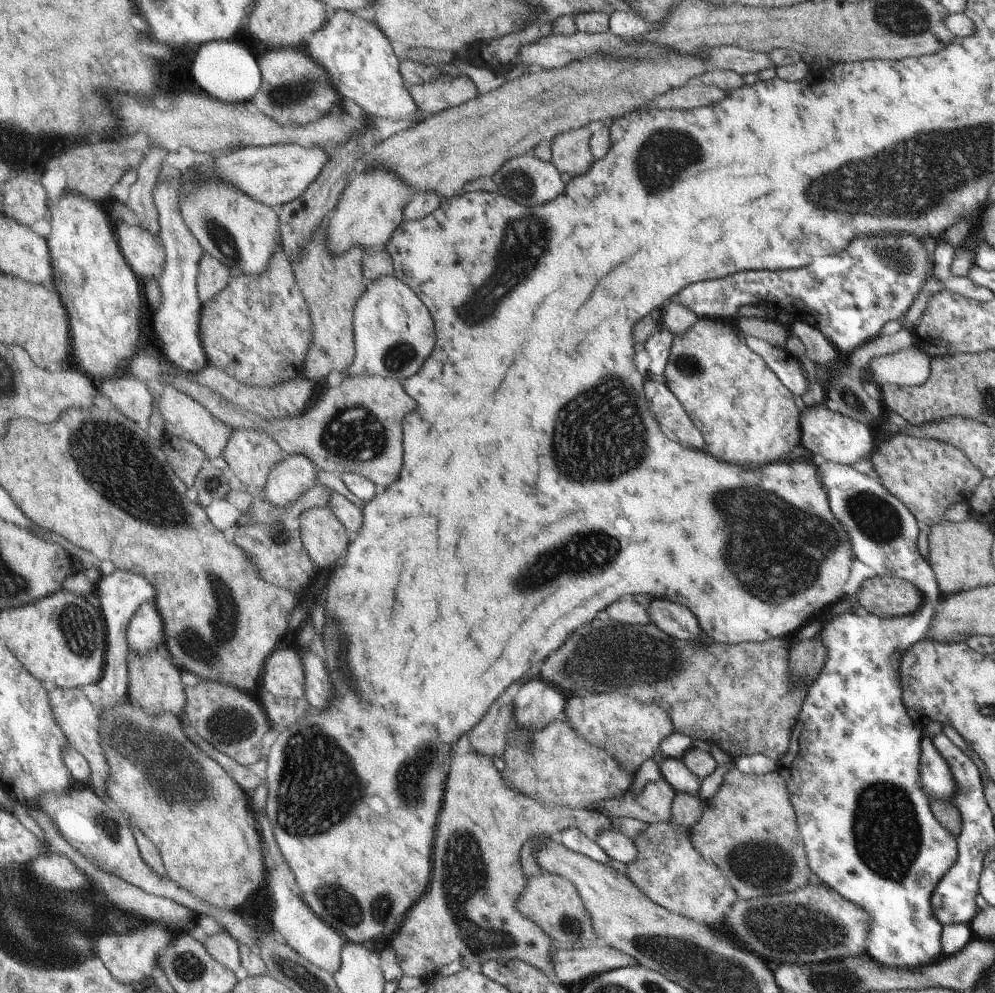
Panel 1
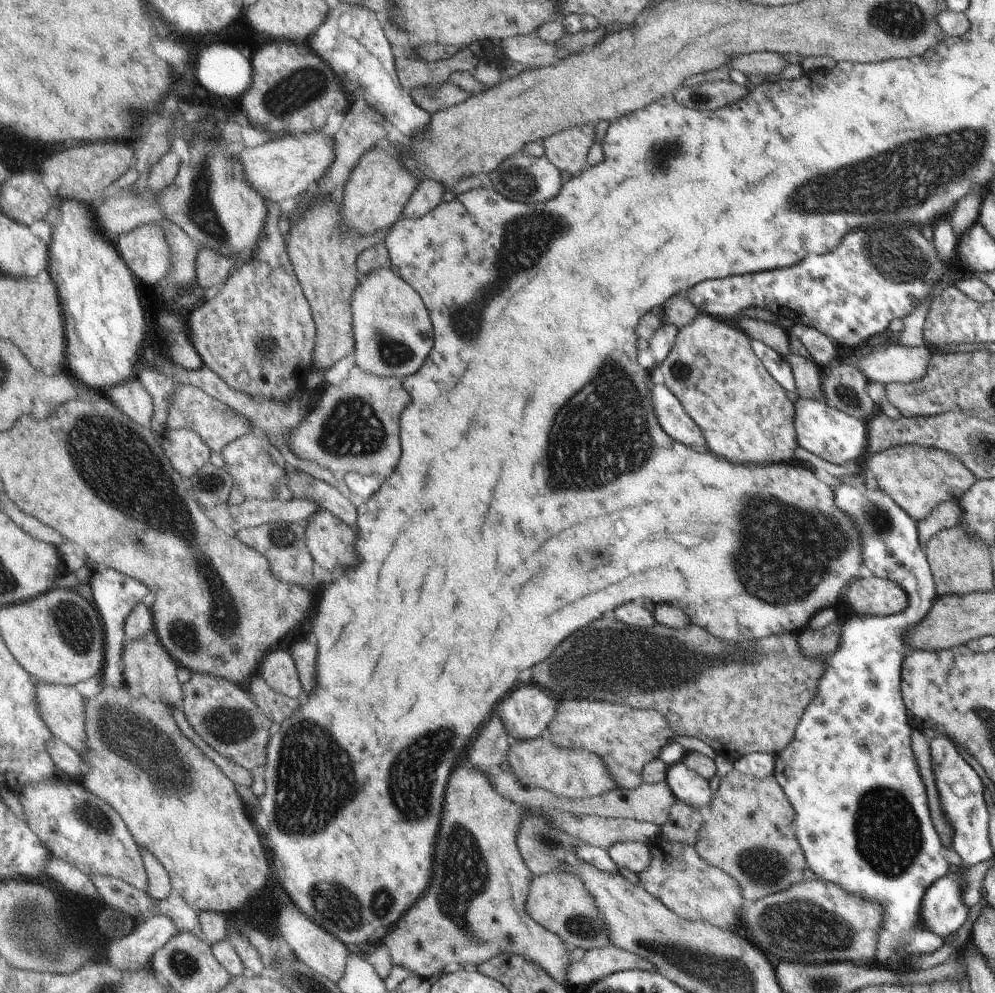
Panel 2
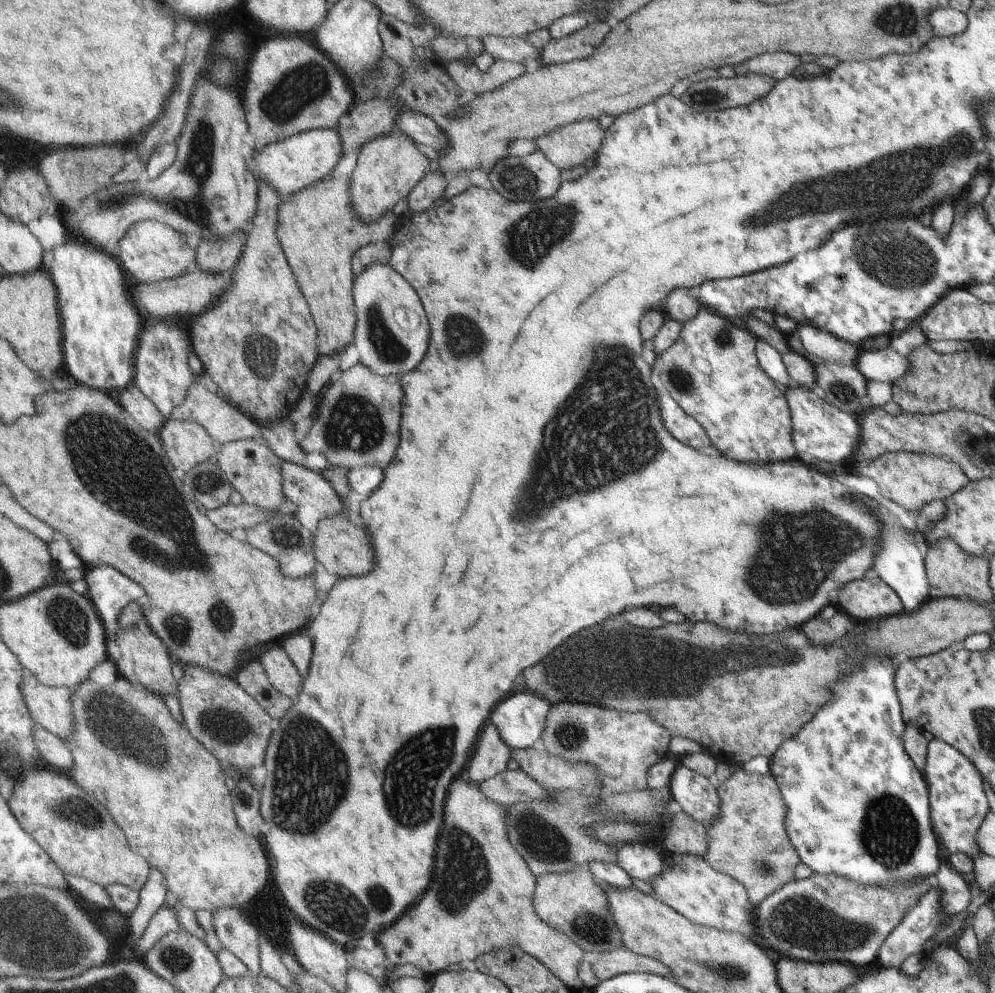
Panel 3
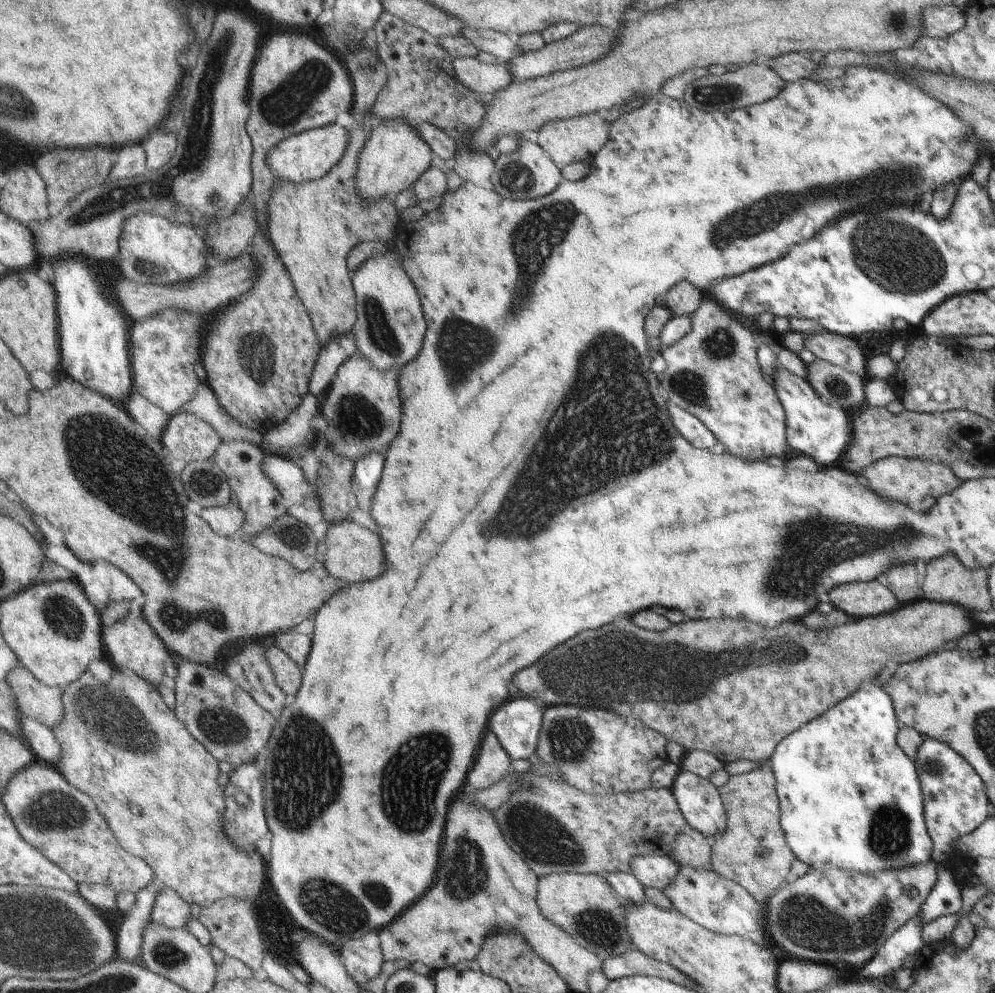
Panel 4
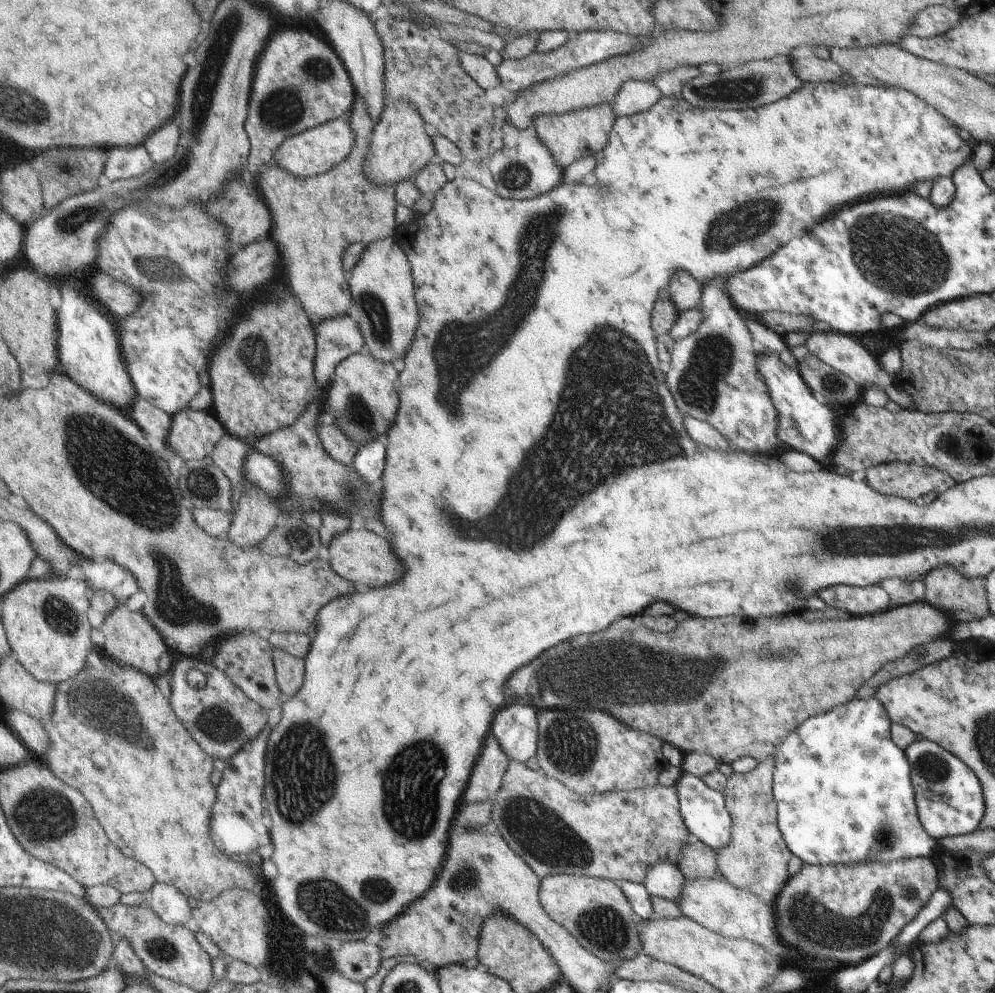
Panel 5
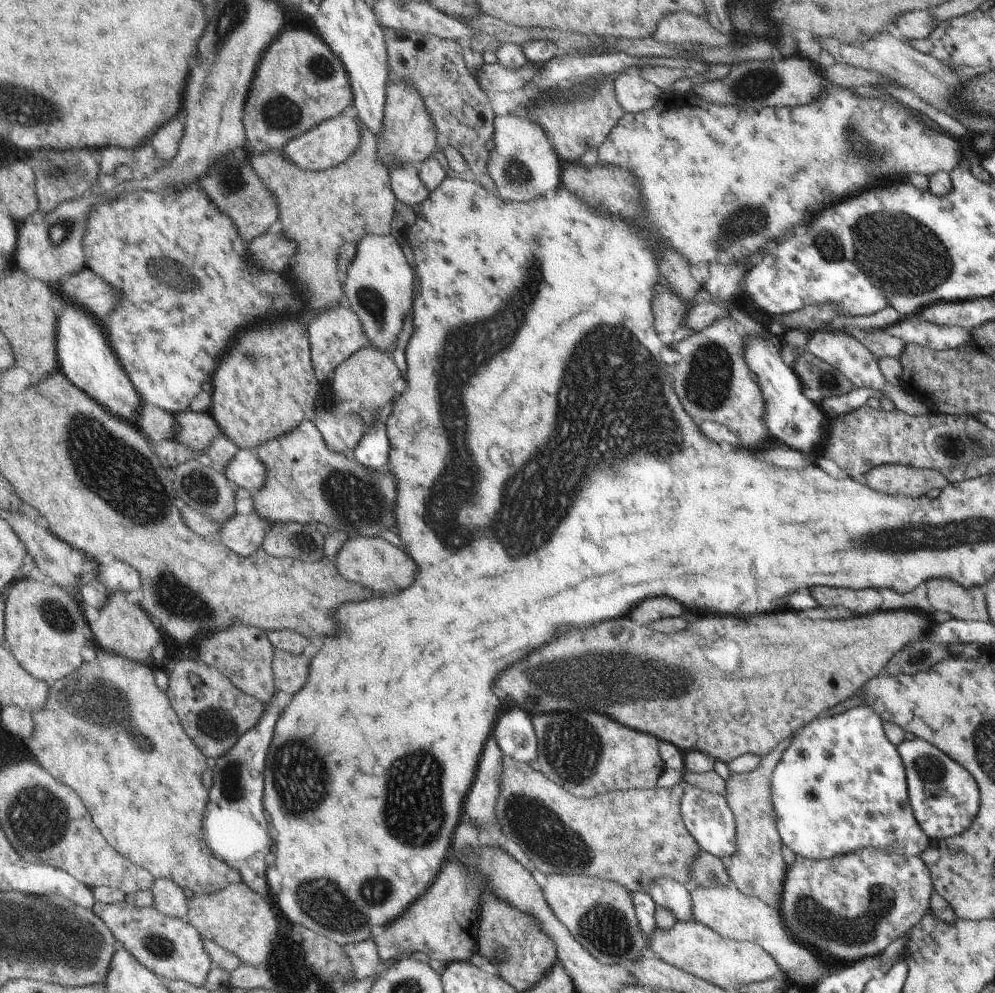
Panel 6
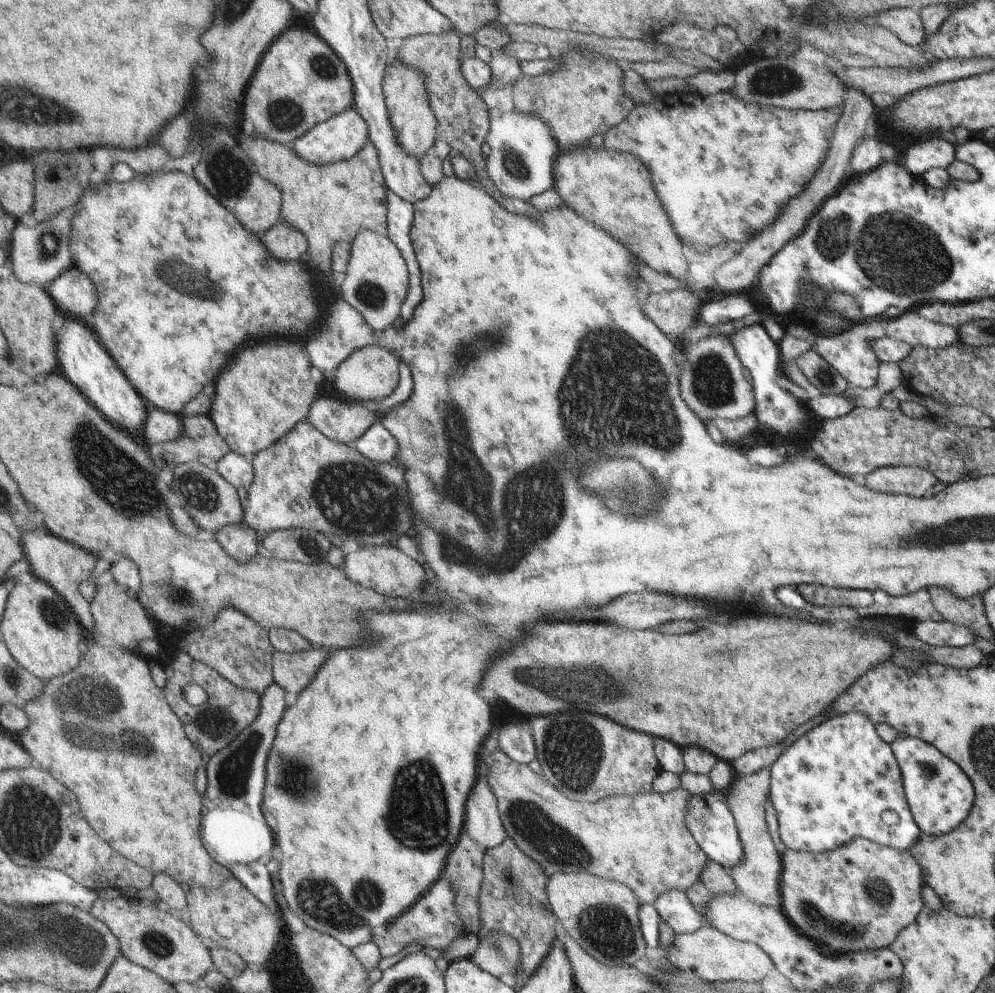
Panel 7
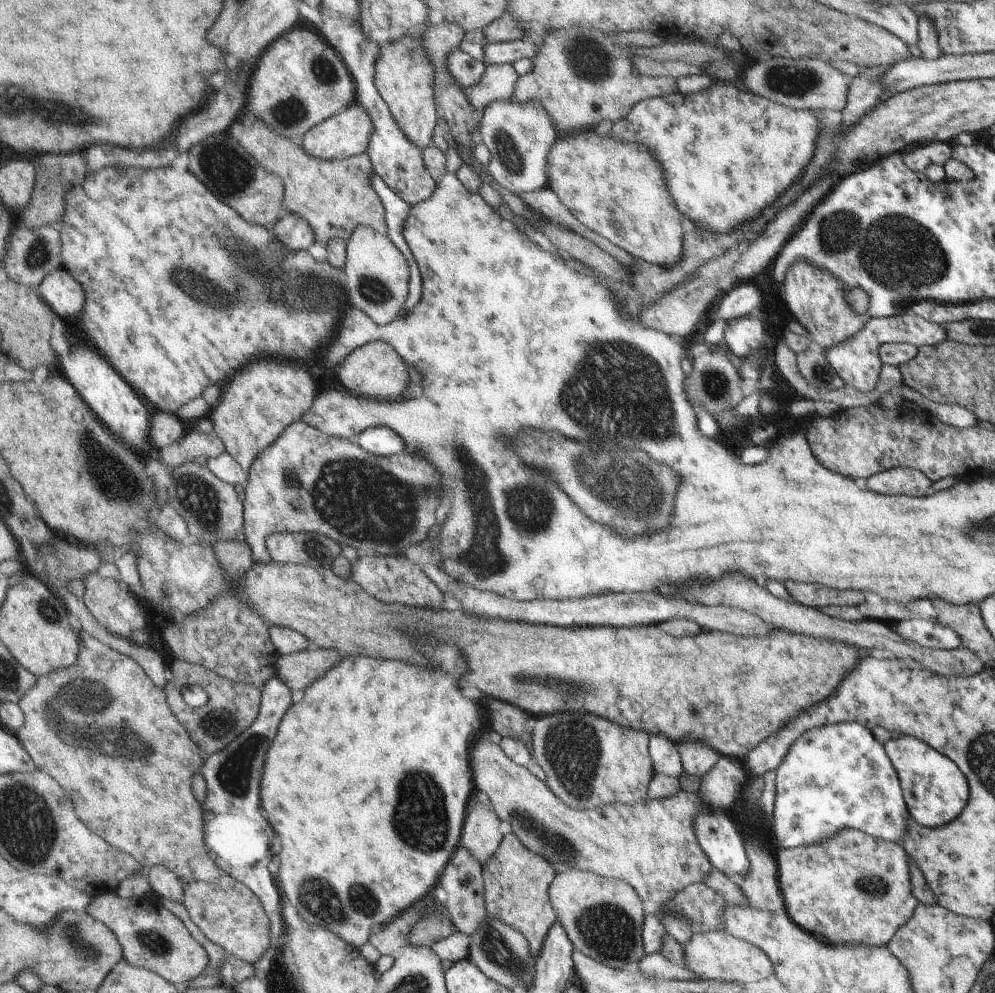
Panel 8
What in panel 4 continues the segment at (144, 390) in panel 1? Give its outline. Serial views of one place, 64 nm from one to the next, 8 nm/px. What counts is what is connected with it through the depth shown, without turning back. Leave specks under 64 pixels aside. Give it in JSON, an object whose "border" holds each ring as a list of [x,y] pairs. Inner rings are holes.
{"border":[[[138,392],[130,396],[126,410],[129,411],[150,435],[159,441],[163,440],[172,420],[172,416],[167,410],[154,404],[149,398]]]}

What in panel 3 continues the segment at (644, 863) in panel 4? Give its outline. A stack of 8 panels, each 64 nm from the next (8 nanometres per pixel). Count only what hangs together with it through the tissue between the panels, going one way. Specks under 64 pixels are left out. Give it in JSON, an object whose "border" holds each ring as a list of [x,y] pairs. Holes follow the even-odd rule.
{"border":[[[622,844],[619,849],[618,866],[630,876],[650,882],[665,870],[662,850],[646,844]]]}

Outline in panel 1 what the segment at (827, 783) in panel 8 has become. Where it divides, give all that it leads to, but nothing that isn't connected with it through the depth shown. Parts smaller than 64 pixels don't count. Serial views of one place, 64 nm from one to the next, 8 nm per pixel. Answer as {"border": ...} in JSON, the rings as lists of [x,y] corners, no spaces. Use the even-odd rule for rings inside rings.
{"border":[[[824,460],[820,466],[816,466],[818,471],[823,476],[823,487],[827,490],[827,500],[829,502],[832,512],[836,518],[844,525],[848,531],[849,539],[853,548],[853,553],[858,560],[861,560],[870,566],[876,574],[884,577],[898,577],[899,579],[908,581],[913,584],[922,594],[922,604],[913,613],[904,615],[903,617],[886,617],[878,622],[875,615],[868,612],[859,611],[854,614],[844,613],[838,615],[824,624],[820,635],[825,647],[827,648],[827,657],[825,658],[824,666],[819,672],[819,675],[813,680],[810,690],[807,694],[803,708],[800,712],[800,719],[793,729],[792,744],[789,746],[787,754],[782,755],[777,762],[776,772],[788,784],[789,797],[792,799],[793,806],[797,811],[797,827],[801,833],[801,838],[804,840],[805,849],[808,854],[809,865],[811,872],[816,874],[823,884],[837,890],[843,897],[849,901],[856,903],[862,907],[871,918],[871,930],[869,931],[869,948],[868,956],[874,959],[879,964],[884,964],[887,967],[898,968],[922,968],[924,965],[933,965],[937,963],[940,952],[944,952],[944,927],[939,920],[934,916],[932,905],[932,894],[936,886],[944,880],[944,876],[953,868],[960,856],[956,852],[956,840],[948,834],[948,830],[944,830],[936,818],[930,812],[928,806],[928,795],[925,793],[920,780],[921,756],[920,756],[920,732],[912,724],[912,718],[906,714],[906,707],[902,702],[902,687],[900,684],[900,658],[905,651],[910,650],[918,641],[922,641],[927,635],[928,625],[932,622],[932,618],[939,608],[939,599],[941,592],[935,579],[934,571],[930,563],[922,557],[916,540],[918,540],[918,523],[914,515],[898,500],[892,496],[886,488],[881,485],[874,475],[862,474],[850,465],[841,465],[838,462],[831,460]]]}

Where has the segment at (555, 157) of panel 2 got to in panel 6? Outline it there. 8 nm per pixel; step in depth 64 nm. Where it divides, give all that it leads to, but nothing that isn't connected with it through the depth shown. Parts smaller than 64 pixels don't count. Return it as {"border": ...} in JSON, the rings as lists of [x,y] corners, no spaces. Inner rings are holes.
{"border":[[[600,73],[595,80],[587,78],[585,94],[591,97],[582,97],[581,99],[568,99],[567,101],[553,100],[542,101],[535,105],[530,105],[526,110],[526,117],[535,123],[538,123],[547,134],[549,141],[558,154],[562,157],[563,162],[571,163],[580,160],[580,157],[590,148],[597,148],[605,142],[608,133],[618,124],[618,121],[625,116],[625,110],[618,102],[615,95],[615,78],[614,75]]]}

